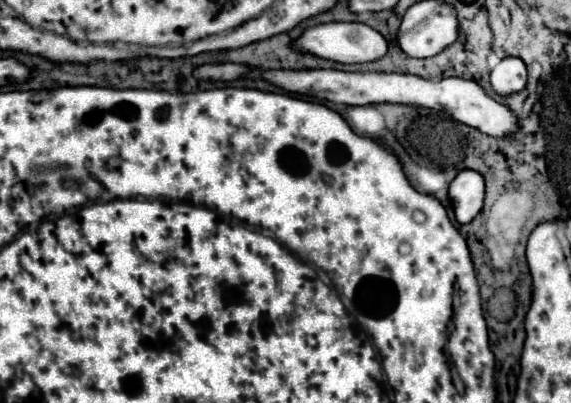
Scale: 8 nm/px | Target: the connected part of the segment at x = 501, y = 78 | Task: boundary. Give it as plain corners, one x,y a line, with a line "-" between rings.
505,57
491,71
491,85
501,95
511,95
527,85
527,67
519,57

